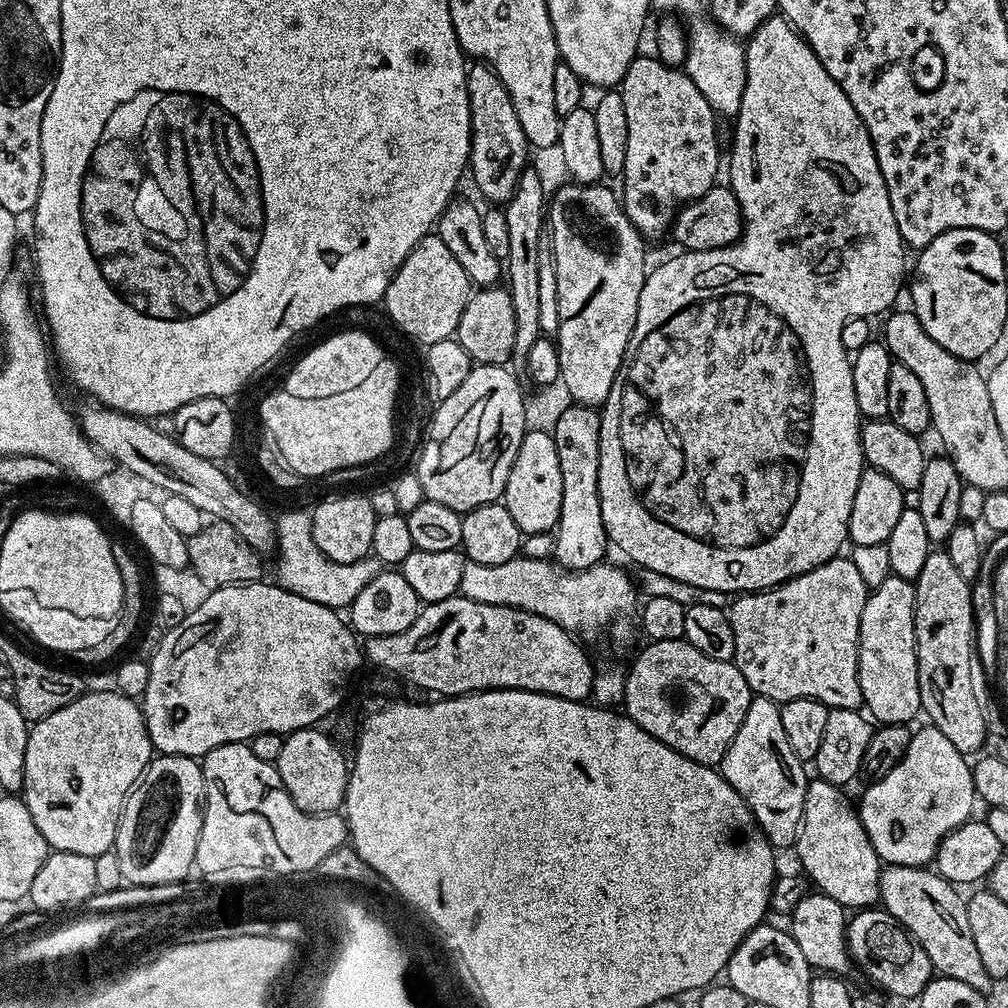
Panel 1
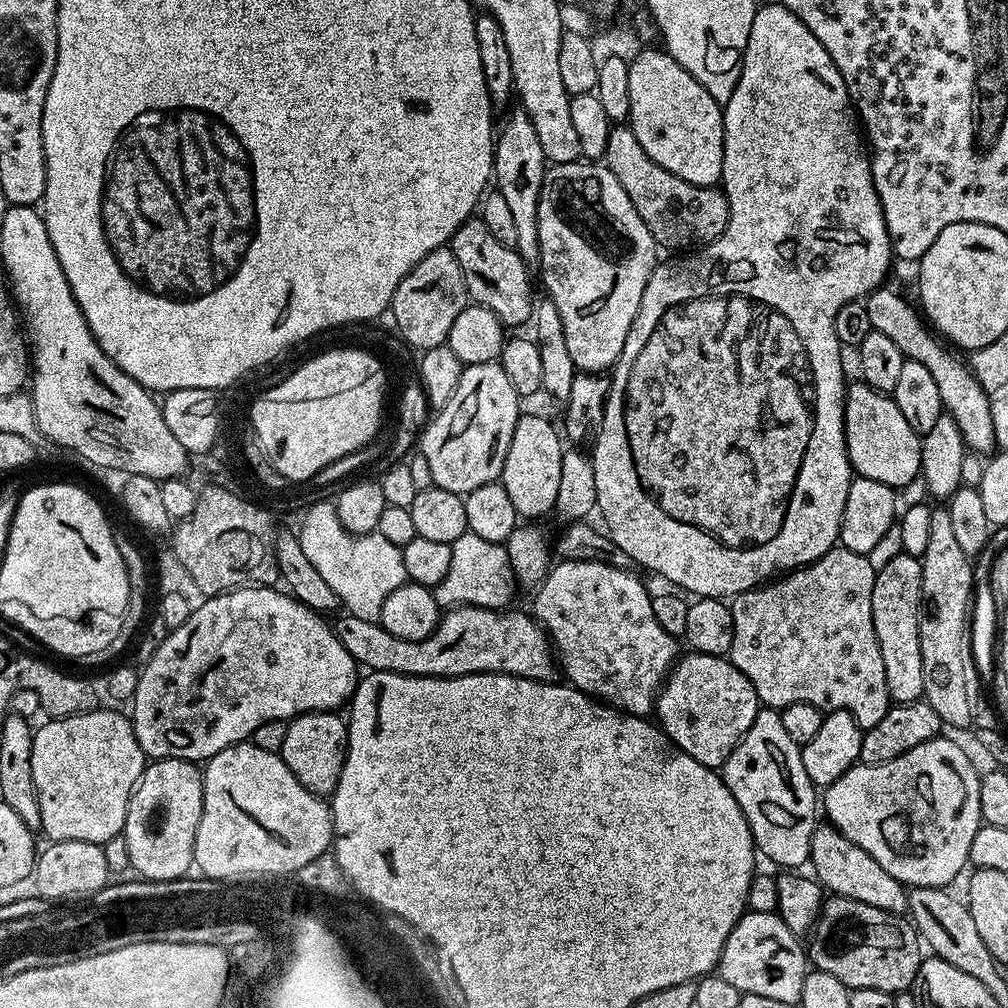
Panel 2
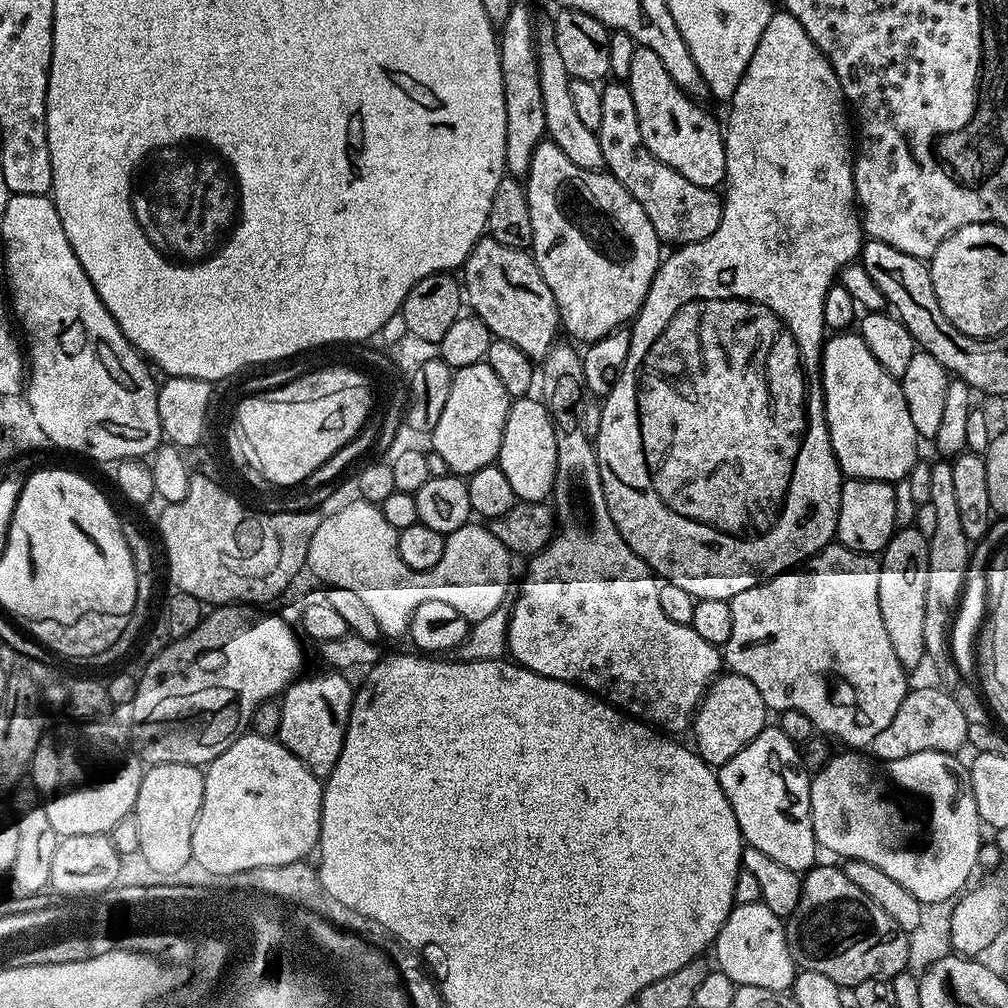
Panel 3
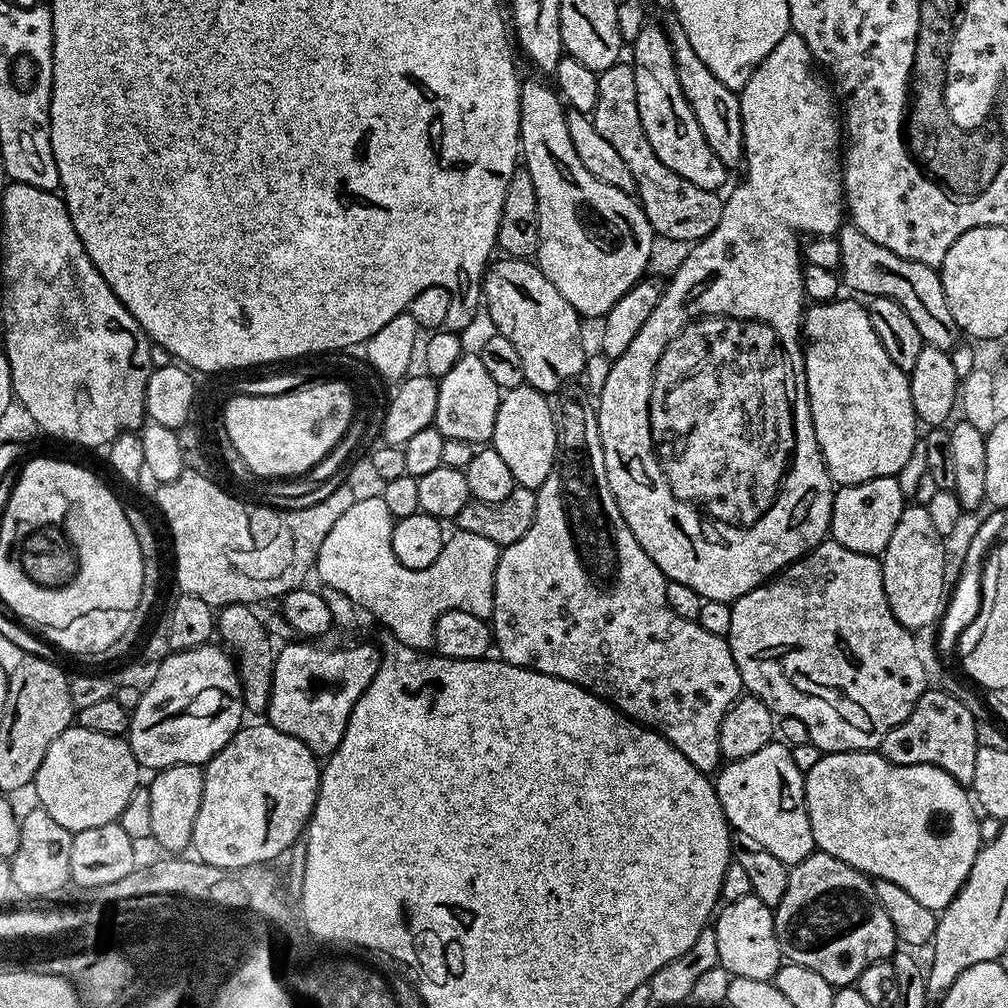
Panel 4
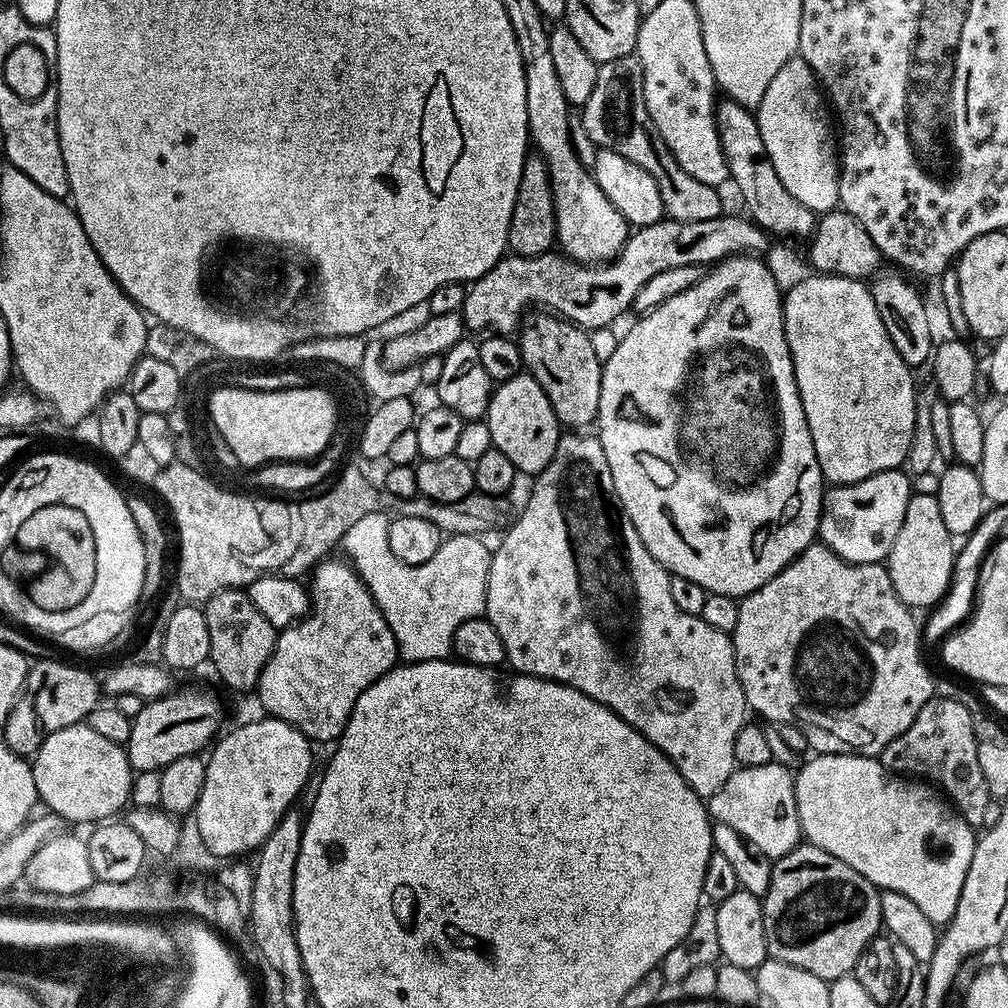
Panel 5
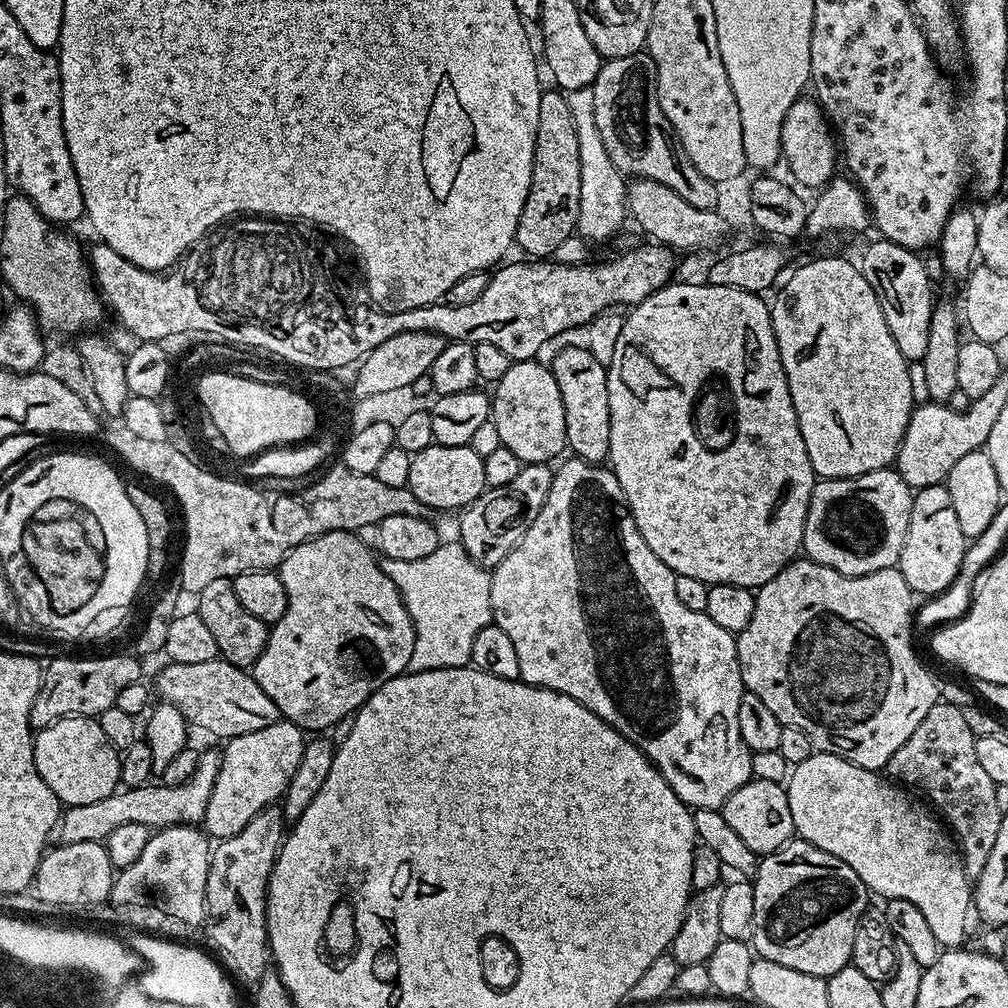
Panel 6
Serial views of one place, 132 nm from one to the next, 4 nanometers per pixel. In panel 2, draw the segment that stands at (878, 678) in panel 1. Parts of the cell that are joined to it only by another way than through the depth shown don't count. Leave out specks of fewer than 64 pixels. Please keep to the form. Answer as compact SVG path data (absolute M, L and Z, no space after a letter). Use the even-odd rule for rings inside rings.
M899 552L886 566L878 569L872 595L872 613L874 614L874 634L878 638L878 650L882 650L882 666L886 668L886 690L889 701L896 704L912 704L924 694L924 675L922 674L922 646L920 645L920 609L922 601L921 557Z

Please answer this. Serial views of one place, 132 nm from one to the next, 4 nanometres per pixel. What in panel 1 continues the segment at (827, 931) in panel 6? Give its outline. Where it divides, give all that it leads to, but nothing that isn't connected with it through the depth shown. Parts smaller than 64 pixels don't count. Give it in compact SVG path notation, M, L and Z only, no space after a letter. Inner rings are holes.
M873 906L857 911L849 919L846 931L848 955L852 957L855 967L860 967L881 988L881 993L916 998L934 978L934 969L926 950L882 907Z

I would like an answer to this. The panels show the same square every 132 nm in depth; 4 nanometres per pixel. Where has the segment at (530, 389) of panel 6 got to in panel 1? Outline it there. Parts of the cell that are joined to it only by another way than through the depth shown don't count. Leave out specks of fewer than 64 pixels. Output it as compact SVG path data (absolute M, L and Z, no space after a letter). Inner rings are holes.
M525 431L524 441L514 458L510 478L504 487L502 503L510 510L510 518L518 522L518 530L525 536L551 533L555 529L562 510L562 470L558 470L558 450L550 432Z

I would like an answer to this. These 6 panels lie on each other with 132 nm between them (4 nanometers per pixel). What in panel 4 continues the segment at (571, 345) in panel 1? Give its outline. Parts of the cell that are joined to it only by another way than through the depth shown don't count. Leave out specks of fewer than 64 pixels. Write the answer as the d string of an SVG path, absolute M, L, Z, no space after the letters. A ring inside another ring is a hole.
M525 79L521 83L520 146L523 167L528 169L530 179L534 181L534 194L538 198L540 244L536 247L535 263L581 317L602 318L610 306L614 306L614 302L647 273L644 271L652 260L654 233L644 209L632 192L623 192L618 186L594 178L594 174L582 166L582 158L578 158L574 142L570 142L570 130L566 130L565 101L555 87L547 88L536 80Z

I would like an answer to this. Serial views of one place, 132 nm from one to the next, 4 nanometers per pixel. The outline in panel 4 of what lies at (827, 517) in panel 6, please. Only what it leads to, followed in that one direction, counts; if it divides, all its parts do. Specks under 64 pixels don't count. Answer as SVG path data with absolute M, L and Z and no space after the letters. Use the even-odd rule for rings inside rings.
M894 476L837 487L832 497L831 539L855 552L883 553L884 547L890 542L890 534L894 534L894 526L898 526L898 518L902 518L905 506L902 486L898 486Z

